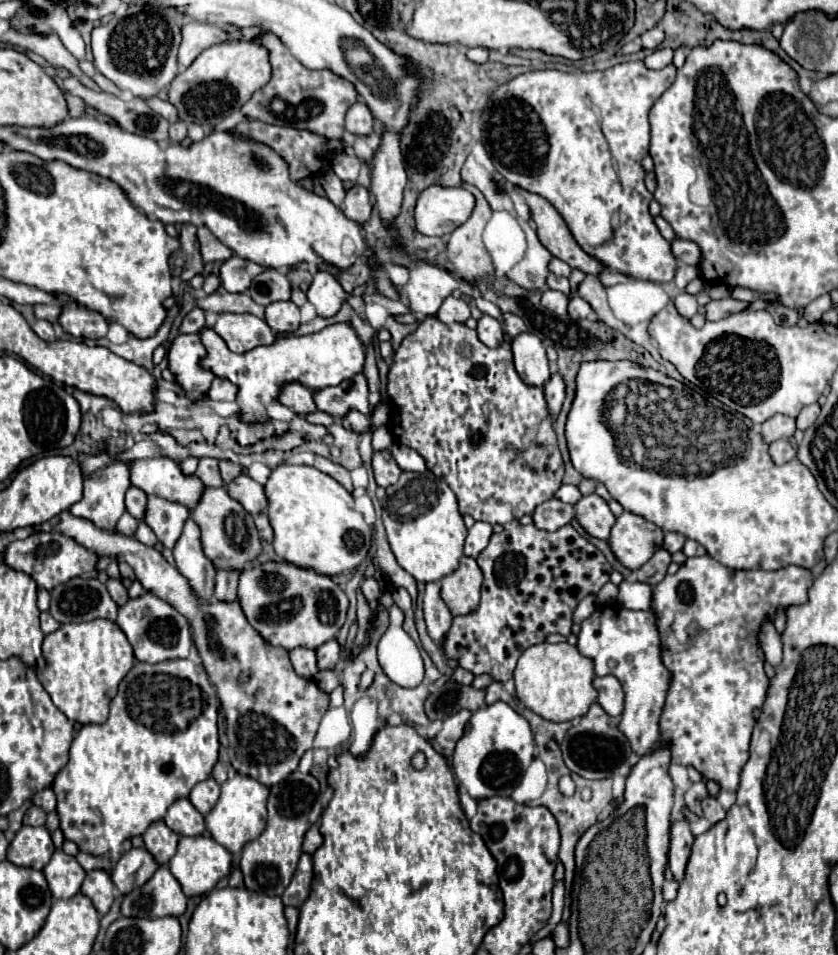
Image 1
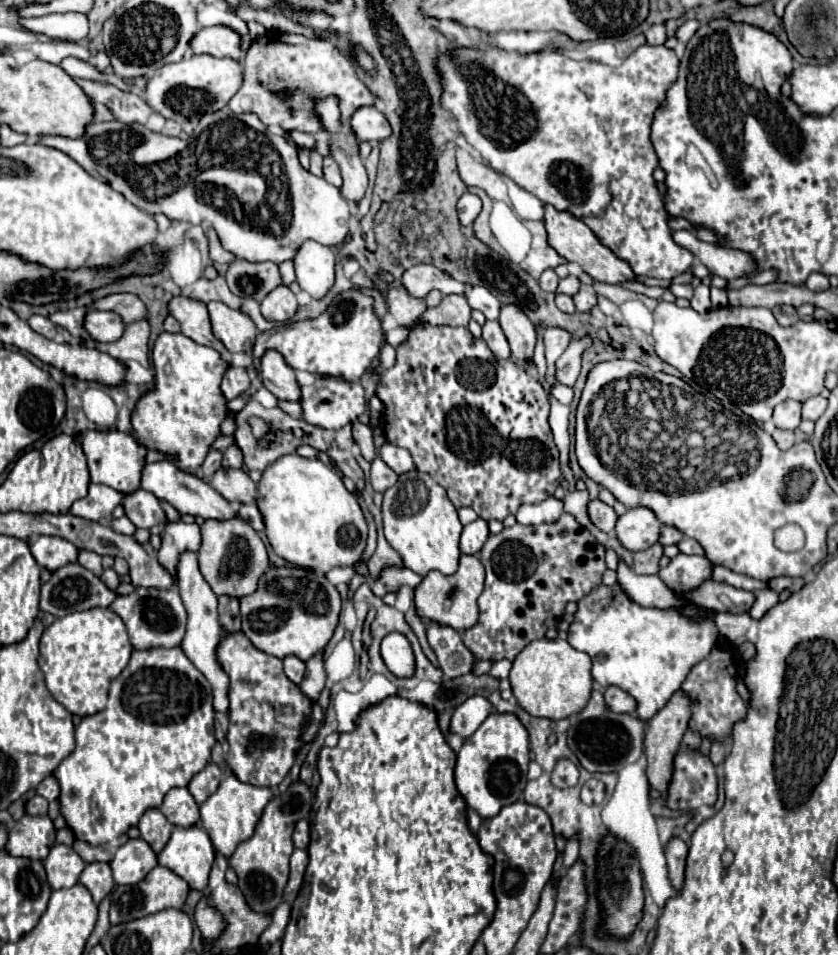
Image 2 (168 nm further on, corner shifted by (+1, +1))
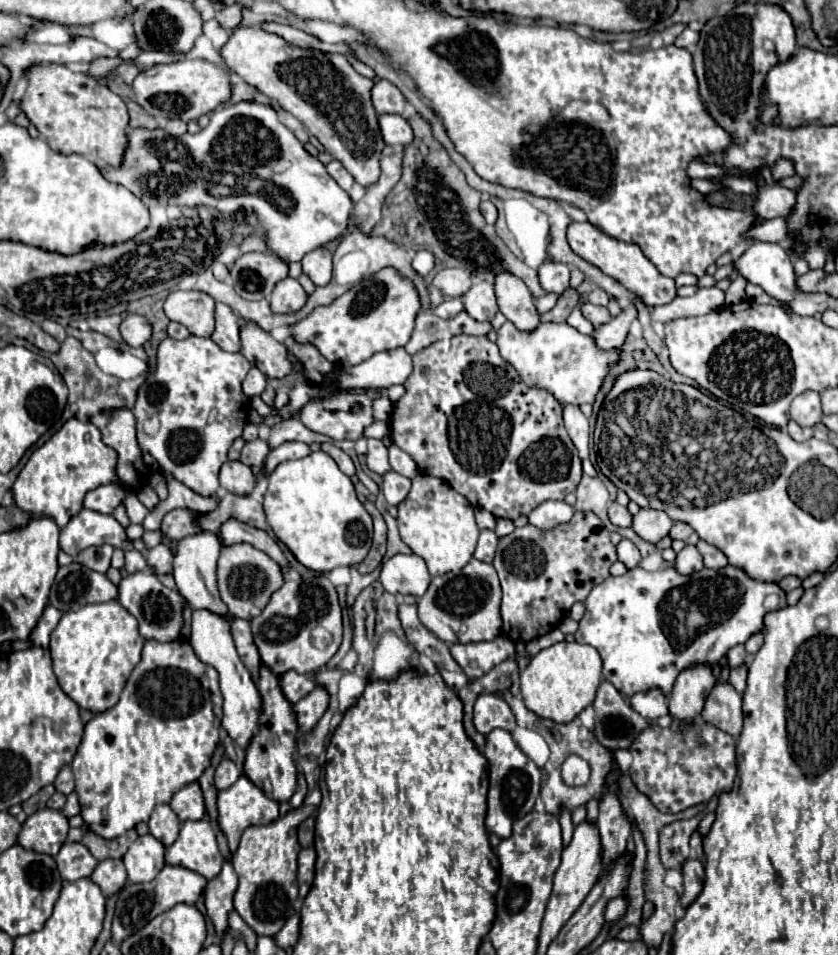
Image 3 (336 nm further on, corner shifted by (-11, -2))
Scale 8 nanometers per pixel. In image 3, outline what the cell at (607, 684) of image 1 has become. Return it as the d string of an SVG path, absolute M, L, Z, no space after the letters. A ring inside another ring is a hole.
M648 690L648 692L634 694L630 698L630 706L634 706L634 710L638 710L638 714L642 714L648 720L668 714L666 698L662 696L660 690Z

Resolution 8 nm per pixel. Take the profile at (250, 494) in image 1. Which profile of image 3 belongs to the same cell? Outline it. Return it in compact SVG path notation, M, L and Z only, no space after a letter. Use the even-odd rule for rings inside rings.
M226 462L220 470L220 486L232 494L250 494L256 486L252 470L242 462Z

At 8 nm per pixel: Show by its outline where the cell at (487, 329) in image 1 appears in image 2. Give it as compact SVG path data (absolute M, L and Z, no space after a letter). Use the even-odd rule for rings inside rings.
M486 321L486 325L482 327L482 339L488 343L488 347L498 359L510 359L510 345L498 321Z

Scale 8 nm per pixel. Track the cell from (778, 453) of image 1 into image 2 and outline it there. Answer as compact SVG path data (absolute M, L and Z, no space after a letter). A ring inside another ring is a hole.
M776 429L772 433L772 437L778 443L778 447L782 447L782 449L790 449L794 445L794 441L796 441L794 439L794 433L792 431L784 431L784 429Z

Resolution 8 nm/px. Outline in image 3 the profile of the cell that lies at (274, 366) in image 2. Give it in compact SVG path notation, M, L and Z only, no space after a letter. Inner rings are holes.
M246 322L240 332L242 354L258 366L268 378L280 380L292 374L292 362L288 360L288 350L282 342L274 340L268 332L252 322Z

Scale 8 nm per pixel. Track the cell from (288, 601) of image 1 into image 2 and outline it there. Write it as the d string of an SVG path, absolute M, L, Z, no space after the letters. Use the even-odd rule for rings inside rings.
M270 567L258 589L240 599L242 633L252 645L272 657L294 655L308 661L330 641L340 613L340 595L324 575L300 567Z

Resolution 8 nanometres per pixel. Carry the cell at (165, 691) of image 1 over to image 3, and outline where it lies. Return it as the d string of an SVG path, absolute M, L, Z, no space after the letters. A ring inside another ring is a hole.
M148 640L144 644L144 650L142 650L142 660L138 662L138 666L132 670L122 694L120 694L120 700L116 706L112 706L110 710L106 712L100 712L96 714L84 728L84 736L82 736L82 744L74 756L74 762L72 762L72 772L74 772L74 778L76 778L76 794L78 794L78 800L80 800L80 808L82 808L82 818L84 818L84 824L88 830L92 830L94 834L110 840L110 838L118 838L122 836L126 830L134 828L136 824L140 822L148 822L150 814L152 814L152 808L160 802L170 802L170 798L182 788L182 786L188 786L190 782L196 782L202 772L210 766L210 760L218 748L218 742L220 742L220 732L218 732L218 722L222 718L222 692L220 692L220 686L218 686L218 672L212 668L212 666L206 666L204 662L200 662L190 646L188 640L176 640L176 642L156 642L156 640Z

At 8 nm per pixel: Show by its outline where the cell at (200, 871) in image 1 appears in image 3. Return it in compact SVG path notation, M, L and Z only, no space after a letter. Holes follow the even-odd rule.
M206 818L182 824L178 840L166 848L166 864L194 870L206 880L218 876L222 854L218 852L216 834Z

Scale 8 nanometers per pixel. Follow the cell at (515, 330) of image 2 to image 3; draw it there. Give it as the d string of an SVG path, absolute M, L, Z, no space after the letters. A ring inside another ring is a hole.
M500 272L496 276L496 298L498 298L500 312L518 330L530 332L530 330L538 328L540 314L536 310L534 296L530 294L530 290L526 288L526 284L520 278L516 278L508 272Z

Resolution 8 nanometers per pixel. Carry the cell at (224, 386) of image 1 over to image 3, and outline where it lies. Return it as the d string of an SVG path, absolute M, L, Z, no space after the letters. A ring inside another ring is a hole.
M252 366L250 372L248 372L248 376L242 382L244 394L248 398L254 398L254 396L260 396L264 392L264 388L266 388L266 376L256 366Z

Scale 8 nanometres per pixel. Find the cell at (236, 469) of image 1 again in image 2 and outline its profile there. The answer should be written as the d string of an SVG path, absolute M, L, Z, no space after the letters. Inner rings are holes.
M238 445L228 447L228 451L224 453L222 465L224 465L224 467L234 467L234 469L240 469L240 467L242 467L242 451L240 451Z

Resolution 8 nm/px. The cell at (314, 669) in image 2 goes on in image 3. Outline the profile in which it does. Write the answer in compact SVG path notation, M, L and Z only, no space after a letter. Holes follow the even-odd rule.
M316 686L310 694L306 694L306 698L302 698L302 702L294 704L294 712L298 714L300 732L306 732L316 726L316 722L322 718L322 714L328 708L328 702L330 702L328 690L324 686Z

